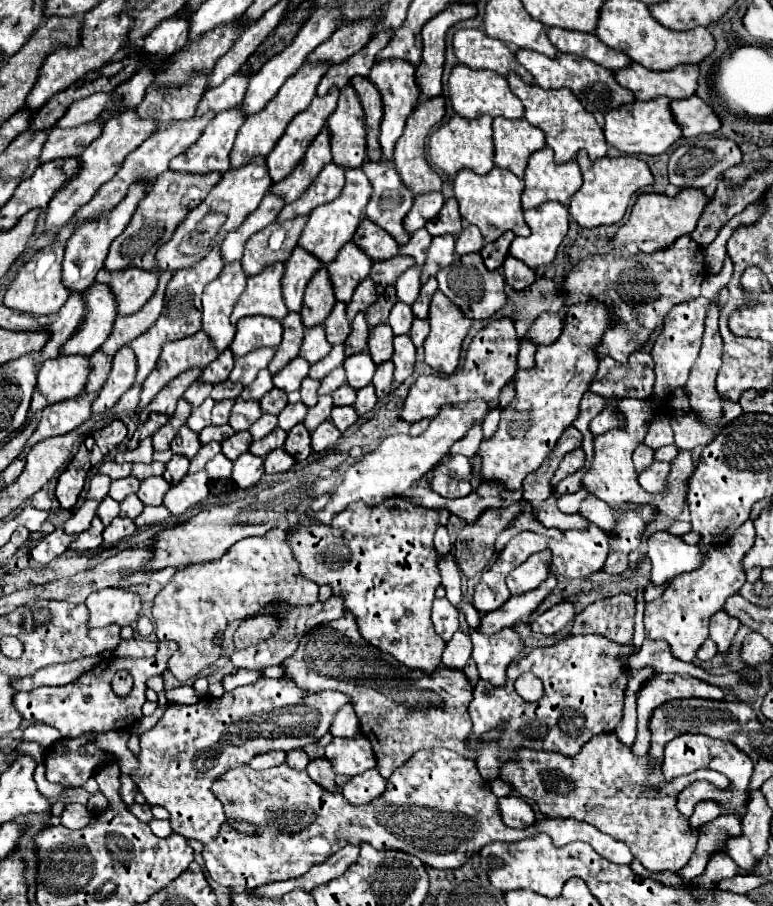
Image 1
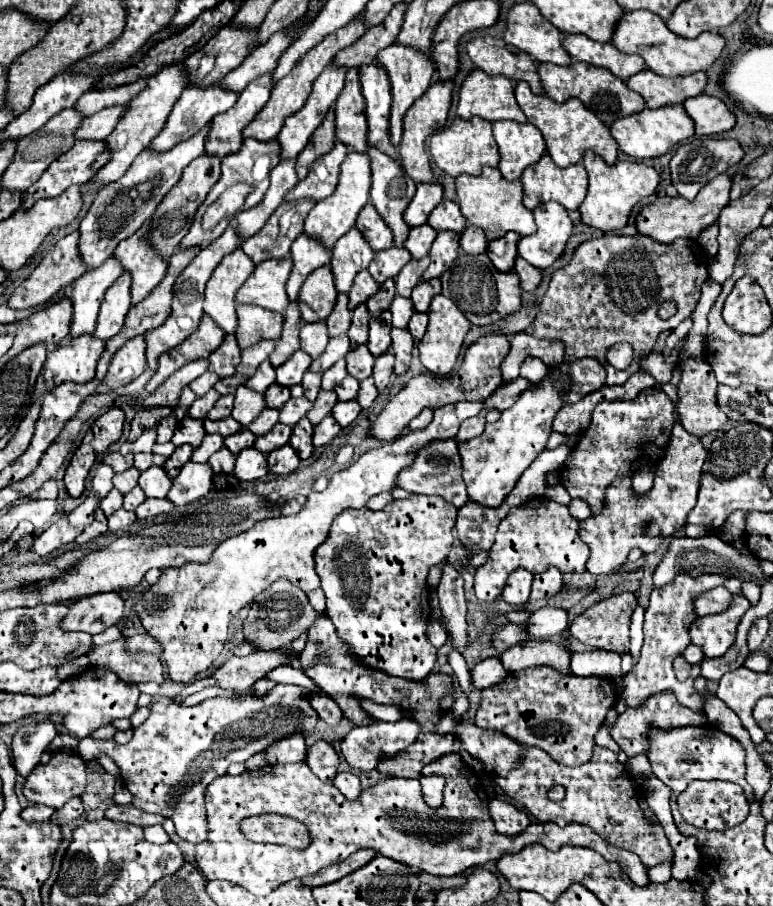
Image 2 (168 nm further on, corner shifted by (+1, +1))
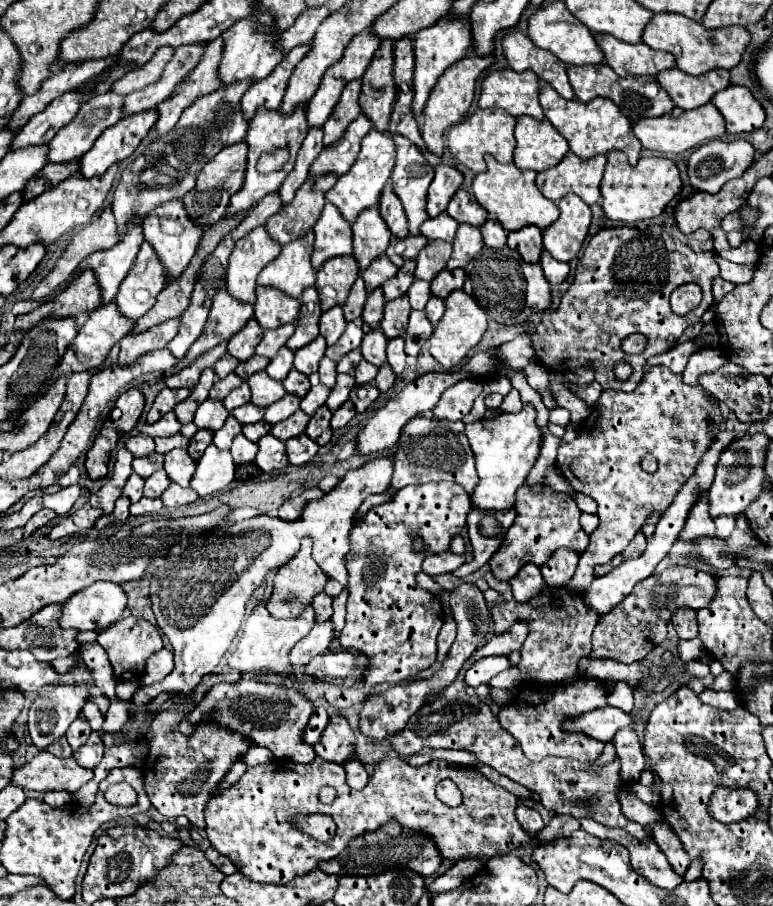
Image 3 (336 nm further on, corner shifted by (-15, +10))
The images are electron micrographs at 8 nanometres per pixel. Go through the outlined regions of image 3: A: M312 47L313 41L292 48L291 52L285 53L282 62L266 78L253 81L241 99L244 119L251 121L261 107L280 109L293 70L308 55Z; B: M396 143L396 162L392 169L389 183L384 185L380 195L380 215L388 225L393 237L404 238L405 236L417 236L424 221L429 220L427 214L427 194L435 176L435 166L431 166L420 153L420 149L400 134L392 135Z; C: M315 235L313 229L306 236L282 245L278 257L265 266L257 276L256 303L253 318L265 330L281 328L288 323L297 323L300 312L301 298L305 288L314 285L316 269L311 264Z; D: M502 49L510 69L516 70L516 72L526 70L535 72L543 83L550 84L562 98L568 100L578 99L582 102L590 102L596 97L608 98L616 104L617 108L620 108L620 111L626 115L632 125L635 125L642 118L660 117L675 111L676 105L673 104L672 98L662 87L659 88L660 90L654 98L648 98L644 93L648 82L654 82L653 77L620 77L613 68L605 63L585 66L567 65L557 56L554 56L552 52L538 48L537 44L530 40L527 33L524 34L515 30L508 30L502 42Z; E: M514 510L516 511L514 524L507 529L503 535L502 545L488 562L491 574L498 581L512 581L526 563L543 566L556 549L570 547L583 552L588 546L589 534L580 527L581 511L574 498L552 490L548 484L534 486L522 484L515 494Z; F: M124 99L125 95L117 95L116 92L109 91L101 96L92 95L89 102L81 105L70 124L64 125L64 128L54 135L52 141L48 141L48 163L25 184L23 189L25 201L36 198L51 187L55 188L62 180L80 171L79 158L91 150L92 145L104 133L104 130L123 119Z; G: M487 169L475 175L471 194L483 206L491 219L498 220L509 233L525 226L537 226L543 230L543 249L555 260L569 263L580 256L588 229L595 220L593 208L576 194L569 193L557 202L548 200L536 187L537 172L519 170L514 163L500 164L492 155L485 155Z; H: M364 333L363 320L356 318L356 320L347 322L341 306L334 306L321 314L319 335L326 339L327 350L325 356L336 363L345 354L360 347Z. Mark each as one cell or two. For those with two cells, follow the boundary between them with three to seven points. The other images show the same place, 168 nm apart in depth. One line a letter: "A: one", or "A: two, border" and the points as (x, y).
A: one
B: two, border (390, 182), (392, 190), (403, 207), (409, 234)
C: two, border (257, 285), (275, 287), (287, 295), (298, 299)
D: two, border (569, 65), (566, 73), (576, 98)
E: one
F: two, border (78, 159), (74, 158), (69, 162), (48, 163)
G: two, border (557, 202), (559, 215), (543, 230)
H: two, border (347, 322), (339, 338), (327, 346)

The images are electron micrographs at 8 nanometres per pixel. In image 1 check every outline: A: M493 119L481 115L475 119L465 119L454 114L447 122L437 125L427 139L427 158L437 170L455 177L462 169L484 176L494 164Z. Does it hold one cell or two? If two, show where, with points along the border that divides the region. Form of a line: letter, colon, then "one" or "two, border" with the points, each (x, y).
A: one

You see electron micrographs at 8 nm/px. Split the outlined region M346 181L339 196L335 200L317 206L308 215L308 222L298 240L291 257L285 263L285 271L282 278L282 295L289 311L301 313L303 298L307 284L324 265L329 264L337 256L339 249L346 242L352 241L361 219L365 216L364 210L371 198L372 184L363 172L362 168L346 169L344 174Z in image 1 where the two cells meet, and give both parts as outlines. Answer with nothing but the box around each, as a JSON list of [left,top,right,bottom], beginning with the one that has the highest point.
[[298,168,372,265],[282,246,324,313]]

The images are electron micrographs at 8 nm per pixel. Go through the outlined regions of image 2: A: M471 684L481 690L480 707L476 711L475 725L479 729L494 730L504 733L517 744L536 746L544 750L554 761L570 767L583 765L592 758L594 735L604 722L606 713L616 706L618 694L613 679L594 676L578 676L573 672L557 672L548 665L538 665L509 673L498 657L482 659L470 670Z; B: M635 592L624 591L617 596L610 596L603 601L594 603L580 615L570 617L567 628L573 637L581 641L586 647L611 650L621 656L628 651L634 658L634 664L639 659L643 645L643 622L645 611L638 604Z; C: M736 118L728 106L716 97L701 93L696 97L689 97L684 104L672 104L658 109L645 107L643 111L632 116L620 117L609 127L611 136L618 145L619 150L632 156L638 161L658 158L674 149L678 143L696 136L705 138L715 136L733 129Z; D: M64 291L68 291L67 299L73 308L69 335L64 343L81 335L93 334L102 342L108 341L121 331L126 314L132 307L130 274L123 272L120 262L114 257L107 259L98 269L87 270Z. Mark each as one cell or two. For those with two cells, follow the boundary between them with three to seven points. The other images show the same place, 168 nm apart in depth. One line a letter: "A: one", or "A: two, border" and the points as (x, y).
A: two, border (507, 672), (502, 680), (481, 690)
B: two, border (637, 603), (632, 611), (628, 626), (629, 650)
C: two, border (683, 104), (685, 112), (693, 123), (695, 135)
D: two, border (123, 272), (103, 294), (93, 333)

